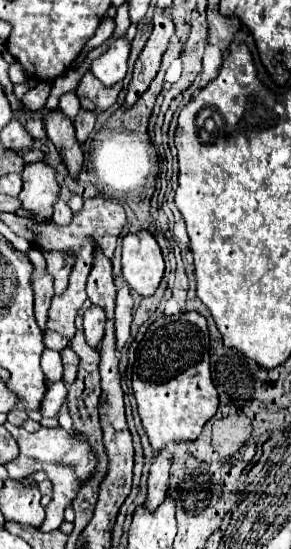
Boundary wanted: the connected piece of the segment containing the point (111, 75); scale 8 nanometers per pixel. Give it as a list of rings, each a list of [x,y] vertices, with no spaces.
[[[120,37],[116,39],[106,53],[102,53],[98,59],[92,61],[90,69],[92,73],[106,85],[112,87],[114,83],[122,81],[126,77],[126,61],[128,61],[128,51],[130,43]]]

